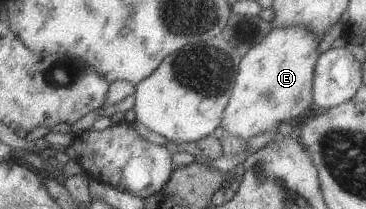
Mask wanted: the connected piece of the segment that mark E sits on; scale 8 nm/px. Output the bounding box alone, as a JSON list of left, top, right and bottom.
[220,26,319,140]

